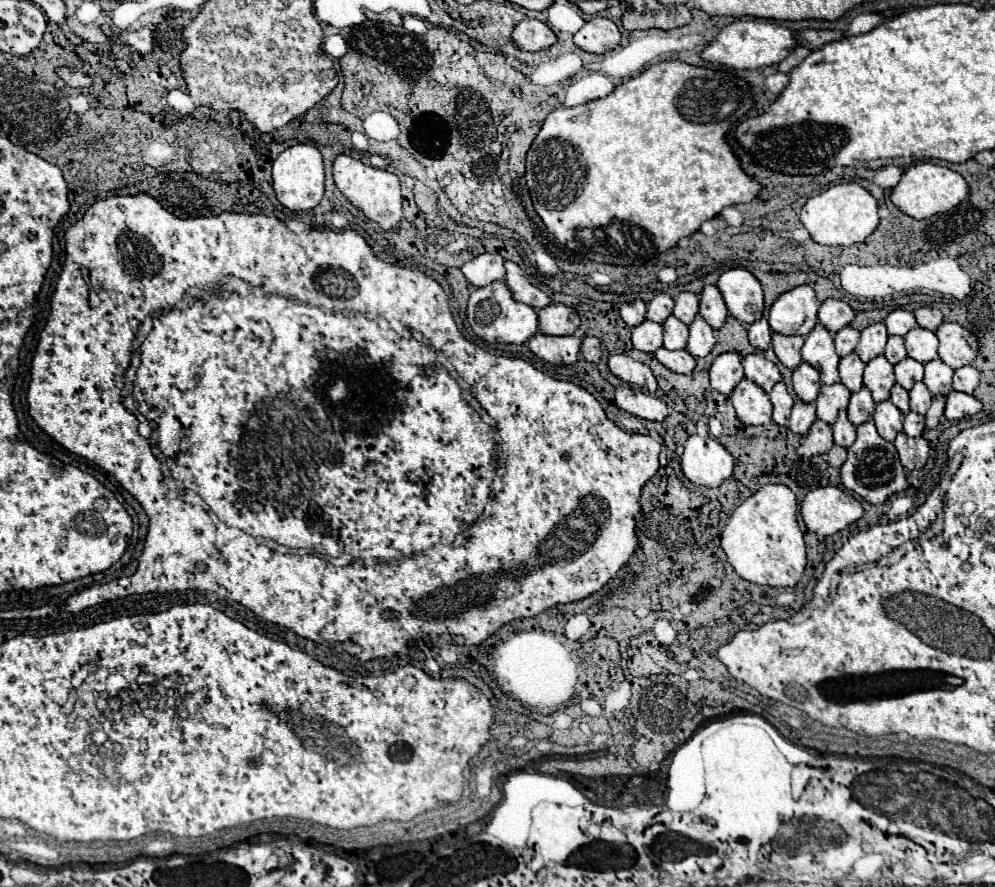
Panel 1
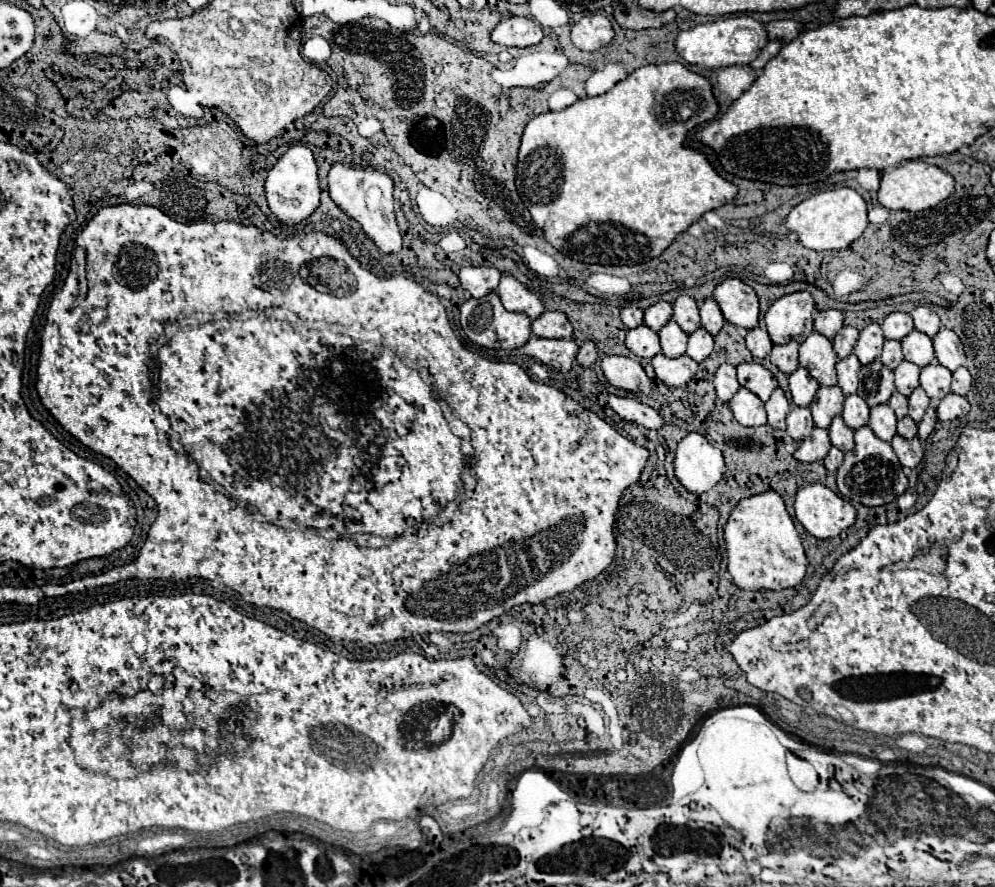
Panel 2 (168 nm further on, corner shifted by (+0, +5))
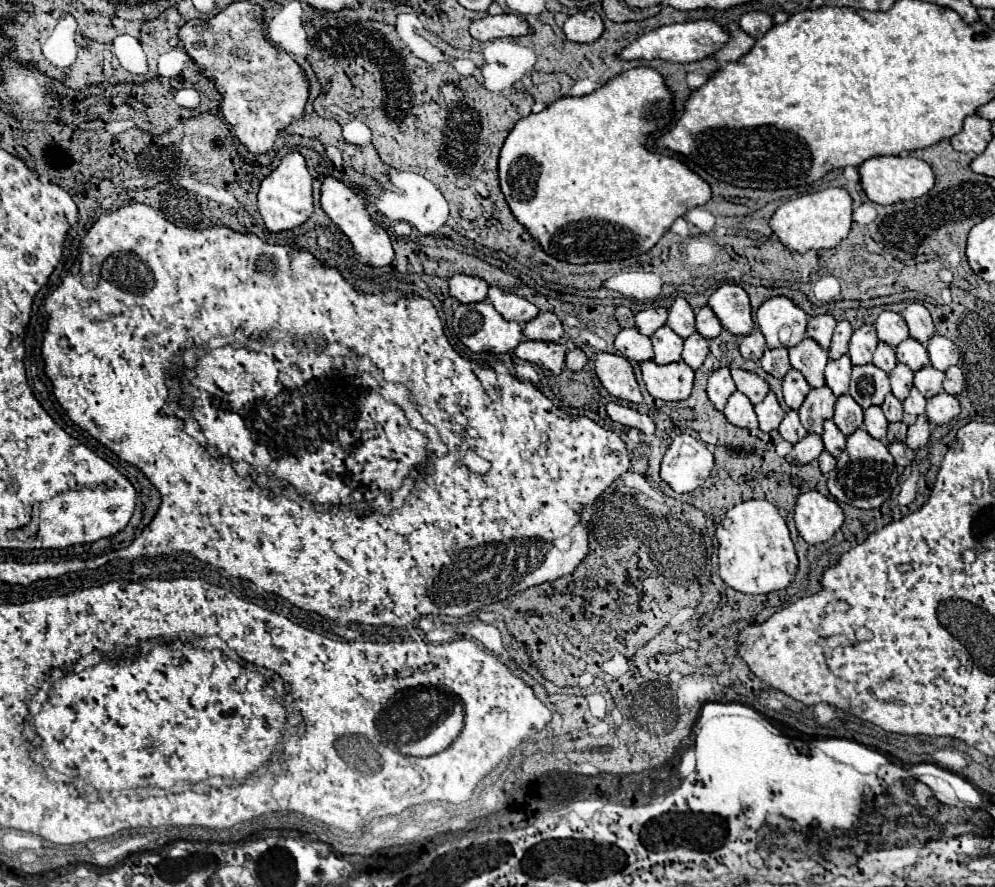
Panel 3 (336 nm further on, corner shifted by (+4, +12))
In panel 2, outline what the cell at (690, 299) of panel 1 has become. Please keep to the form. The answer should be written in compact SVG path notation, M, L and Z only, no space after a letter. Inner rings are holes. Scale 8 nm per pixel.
M681 295L675 305L673 305L673 321L687 333L691 335L695 329L699 329L699 307L695 299Z

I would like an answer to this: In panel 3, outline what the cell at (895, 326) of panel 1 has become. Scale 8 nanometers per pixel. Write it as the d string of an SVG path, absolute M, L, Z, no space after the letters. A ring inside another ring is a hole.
M881 312L879 318L877 318L877 322L875 322L875 328L877 328L879 340L891 344L893 348L899 342L903 342L905 338L909 338L907 322L897 312Z

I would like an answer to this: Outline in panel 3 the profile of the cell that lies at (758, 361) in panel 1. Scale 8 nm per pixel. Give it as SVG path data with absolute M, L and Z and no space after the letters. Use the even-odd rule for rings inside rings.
M733 368L731 376L733 376L735 384L737 384L737 390L743 392L745 396L749 396L749 400L753 404L759 404L767 396L767 392L769 392L769 384L755 372Z

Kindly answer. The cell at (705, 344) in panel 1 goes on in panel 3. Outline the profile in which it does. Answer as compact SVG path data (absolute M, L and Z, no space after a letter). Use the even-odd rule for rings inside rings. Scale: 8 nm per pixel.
M693 332L689 338L685 338L685 346L683 346L683 360L693 368L697 370L703 360L707 358L709 354L709 342L707 338L703 338L699 332Z

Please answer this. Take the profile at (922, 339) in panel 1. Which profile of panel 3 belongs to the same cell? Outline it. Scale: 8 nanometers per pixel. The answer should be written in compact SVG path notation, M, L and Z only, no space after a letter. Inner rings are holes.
M915 338L903 340L903 342L895 348L895 352L897 352L897 360L903 362L903 364L907 364L911 370L919 370L919 368L923 368L923 366L929 366L927 348L925 348L921 342L917 342Z

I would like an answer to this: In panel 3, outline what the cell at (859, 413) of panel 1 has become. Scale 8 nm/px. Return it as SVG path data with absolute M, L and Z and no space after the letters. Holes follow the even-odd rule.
M843 394L837 398L833 420L835 420L837 428L849 436L851 432L855 432L857 428L863 426L863 408L849 394Z

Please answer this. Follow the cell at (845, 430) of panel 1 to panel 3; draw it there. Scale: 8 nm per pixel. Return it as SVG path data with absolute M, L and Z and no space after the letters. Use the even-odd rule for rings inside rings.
M825 420L825 432L823 432L821 438L825 442L825 450L831 452L835 458L843 452L847 436L837 428L837 424L833 420Z

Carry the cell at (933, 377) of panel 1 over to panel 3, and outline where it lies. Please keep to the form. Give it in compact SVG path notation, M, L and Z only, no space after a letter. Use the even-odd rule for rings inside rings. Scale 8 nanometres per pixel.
M925 366L925 368L915 372L913 384L915 384L915 388L919 392L923 392L925 398L931 398L931 396L935 396L935 394L939 394L943 390L943 386L941 386L943 380L945 380L945 372L937 370L933 366Z

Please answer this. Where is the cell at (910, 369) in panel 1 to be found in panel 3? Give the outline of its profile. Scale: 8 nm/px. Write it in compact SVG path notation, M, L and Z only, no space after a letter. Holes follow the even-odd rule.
M897 362L897 366L893 368L893 372L889 374L889 380L891 380L891 388L893 388L893 394L899 398L899 400L905 400L913 388L913 370L907 368L907 364L901 364Z

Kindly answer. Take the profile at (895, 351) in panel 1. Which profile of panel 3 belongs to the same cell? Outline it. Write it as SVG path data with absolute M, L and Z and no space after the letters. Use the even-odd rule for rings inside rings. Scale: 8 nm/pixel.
M879 342L877 344L877 350L873 354L873 364L883 368L885 372L891 372L897 364L897 358L895 358L895 348L887 342Z

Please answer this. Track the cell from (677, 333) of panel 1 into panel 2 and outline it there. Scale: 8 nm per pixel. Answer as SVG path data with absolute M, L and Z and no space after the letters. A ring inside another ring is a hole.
M669 321L659 331L659 341L661 341L661 353L669 359L681 357L687 349L687 335L675 321Z

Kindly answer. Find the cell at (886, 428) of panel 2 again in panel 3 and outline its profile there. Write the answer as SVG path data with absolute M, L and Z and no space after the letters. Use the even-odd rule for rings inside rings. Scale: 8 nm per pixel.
M869 406L869 408L865 410L865 430L867 430L873 438L883 440L885 434L887 434L887 426L889 426L889 422L887 422L881 406Z

